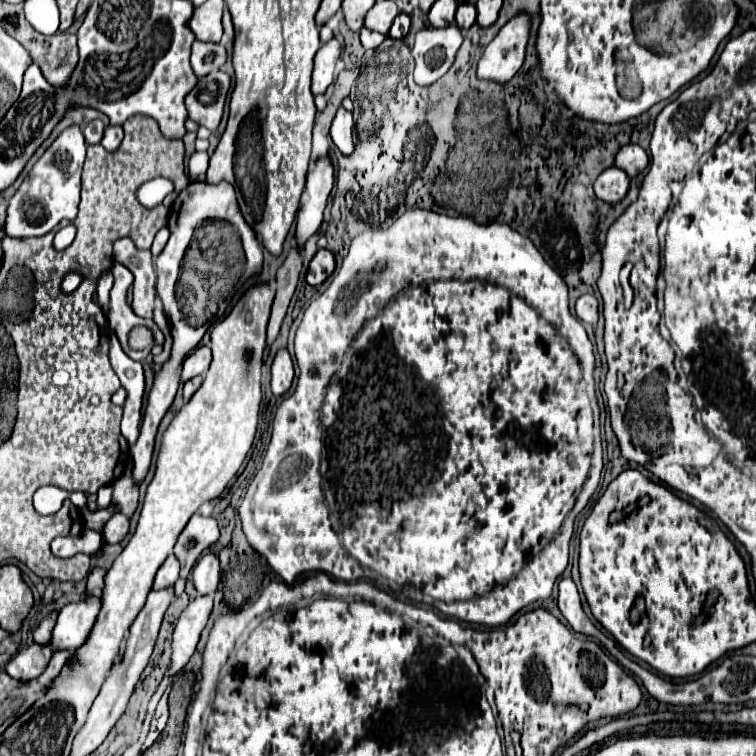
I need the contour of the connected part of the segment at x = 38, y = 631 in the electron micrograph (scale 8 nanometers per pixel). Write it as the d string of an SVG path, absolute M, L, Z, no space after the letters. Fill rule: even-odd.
M51 612L51 614L45 616L45 618L39 622L39 626L35 628L35 632L33 632L33 640L35 640L39 646L47 646L47 644L51 644L51 632L53 632L57 614L59 614L59 612Z

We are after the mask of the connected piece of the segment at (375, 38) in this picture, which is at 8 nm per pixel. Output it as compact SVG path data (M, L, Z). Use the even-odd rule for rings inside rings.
M365 28L361 30L361 44L363 44L365 50L373 50L373 48L377 48L383 40L385 40L383 34L377 34L377 32L373 32L373 30L365 30Z

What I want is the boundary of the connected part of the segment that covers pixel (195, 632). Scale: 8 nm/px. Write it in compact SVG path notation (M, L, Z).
M197 596L179 616L177 624L175 624L175 630L173 630L173 640L171 640L171 664L169 664L169 670L165 672L163 680L159 682L149 706L147 706L147 716L143 720L143 728L141 728L141 736L139 736L139 744L147 738L147 732L149 732L149 724L151 724L151 718L153 718L153 712L157 708L157 702L159 698L163 696L165 688L171 684L171 678L183 670L183 666L189 662L189 658L193 656L195 648L197 648L197 642L199 642L199 636L201 636L201 630L205 628L207 620L209 620L209 614L211 614L211 608L213 608L213 598L211 596Z

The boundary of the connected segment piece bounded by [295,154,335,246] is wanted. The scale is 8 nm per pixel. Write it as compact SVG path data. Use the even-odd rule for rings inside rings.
M329 154L315 158L315 168L307 174L305 192L301 198L301 208L297 212L297 244L303 246L307 238L317 232L323 222L323 210L329 198L329 192L335 182L335 170Z

